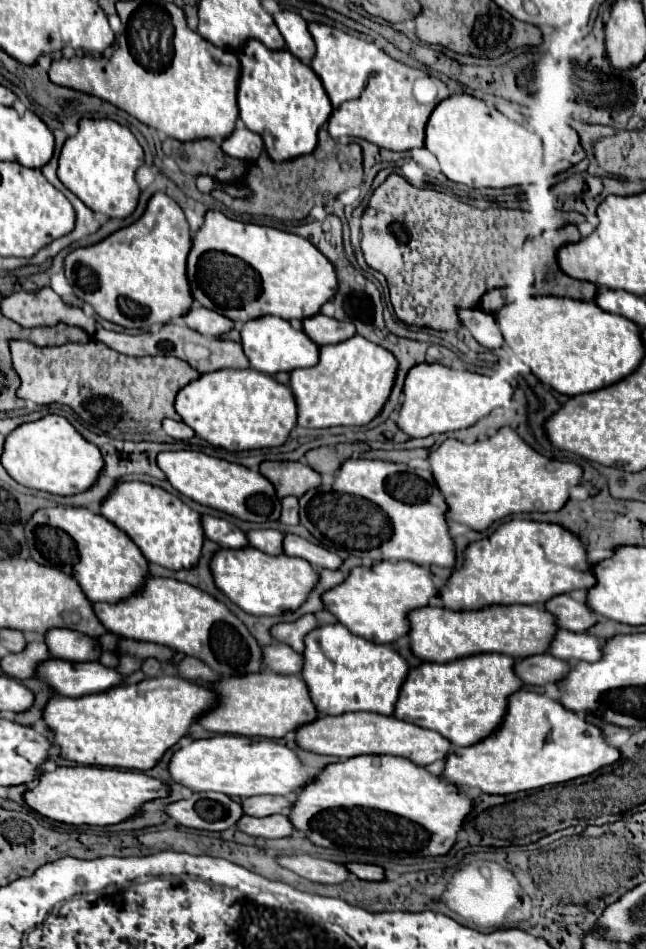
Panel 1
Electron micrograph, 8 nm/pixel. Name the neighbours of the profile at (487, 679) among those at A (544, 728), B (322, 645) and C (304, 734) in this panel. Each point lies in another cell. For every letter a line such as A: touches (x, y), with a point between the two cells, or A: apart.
A: touches (495, 728)
B: touches (399, 690)
C: touches (424, 728)

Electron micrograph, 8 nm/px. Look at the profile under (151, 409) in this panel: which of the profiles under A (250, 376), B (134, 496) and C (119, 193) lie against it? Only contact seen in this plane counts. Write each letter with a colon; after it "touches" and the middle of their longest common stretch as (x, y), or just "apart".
A: touches (176, 395)
B: apart
C: apart

